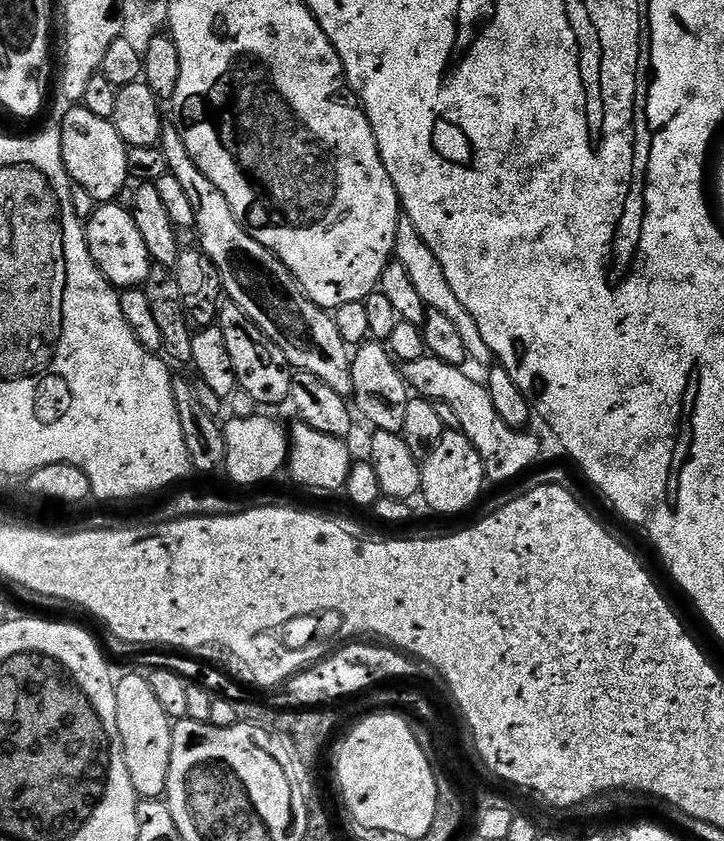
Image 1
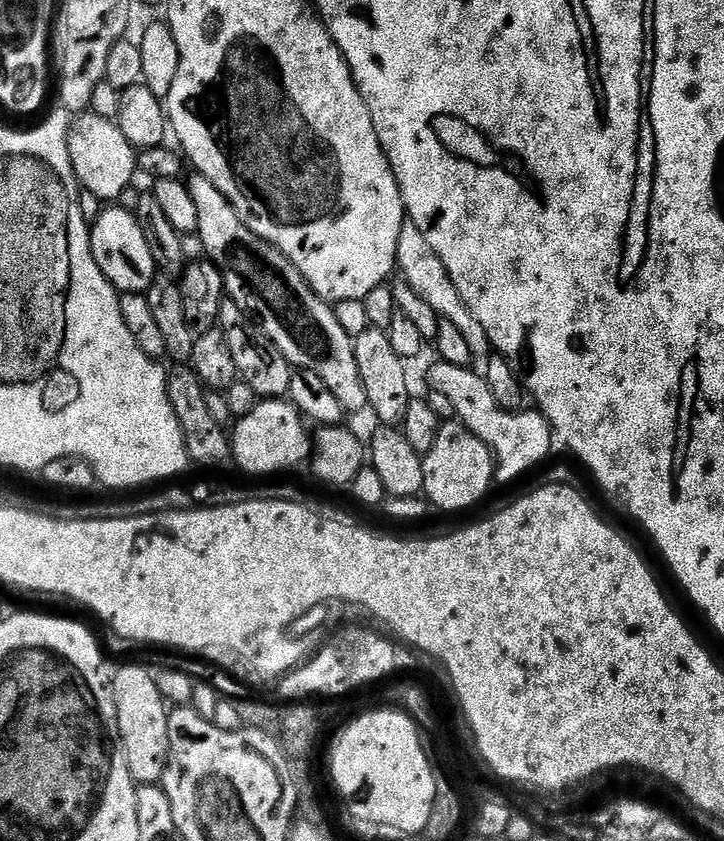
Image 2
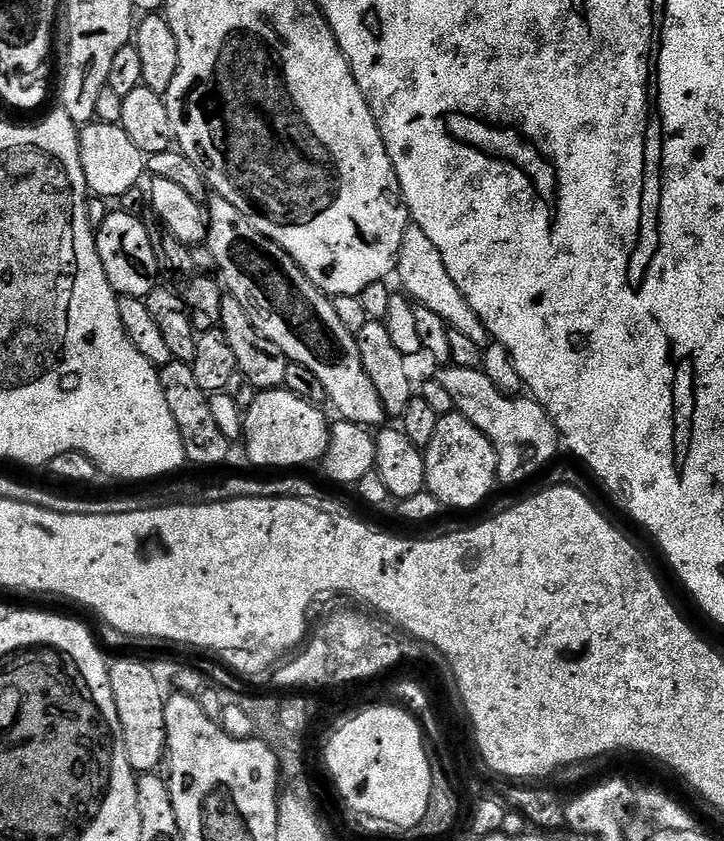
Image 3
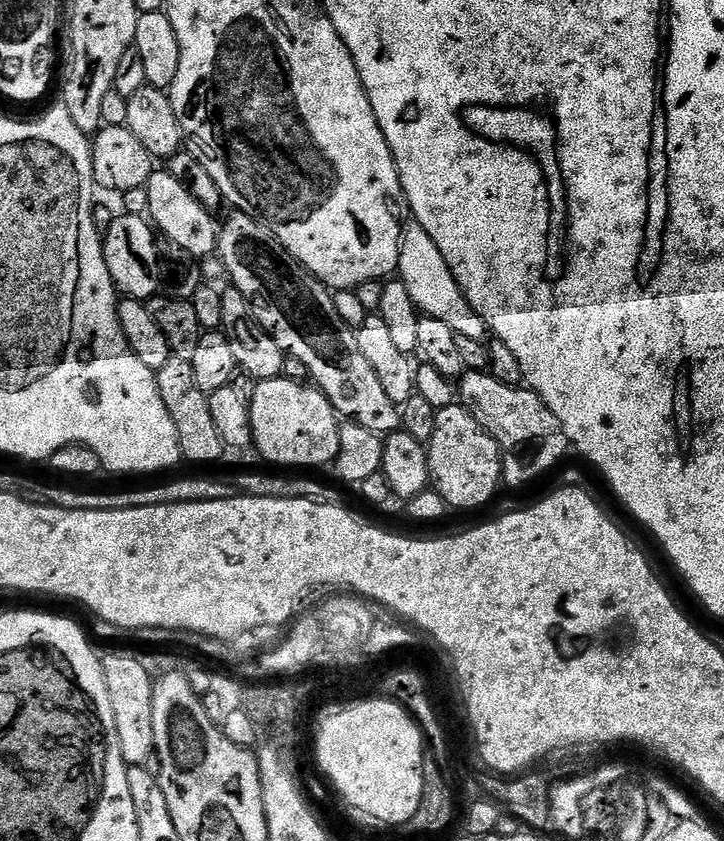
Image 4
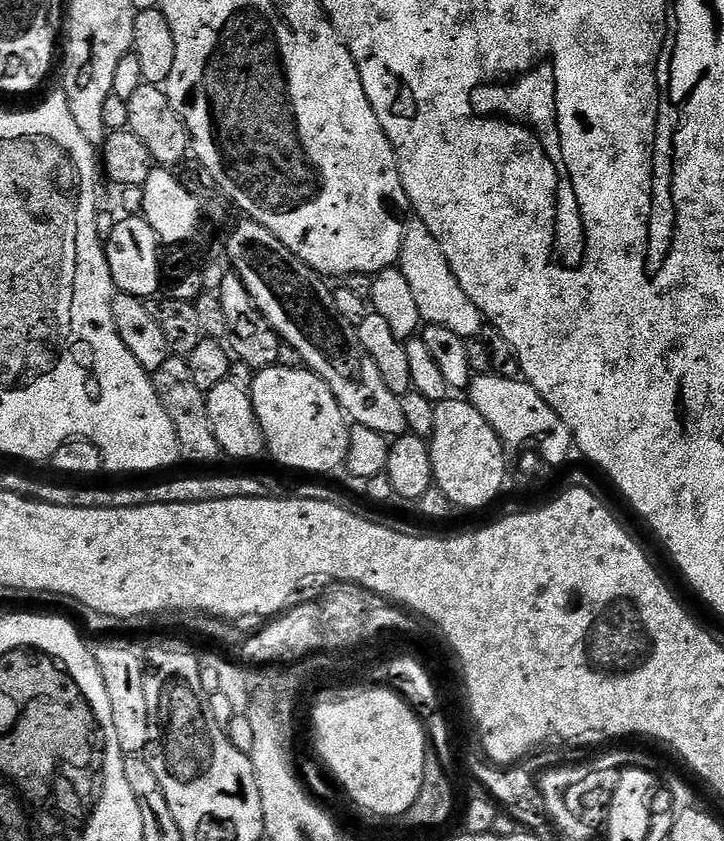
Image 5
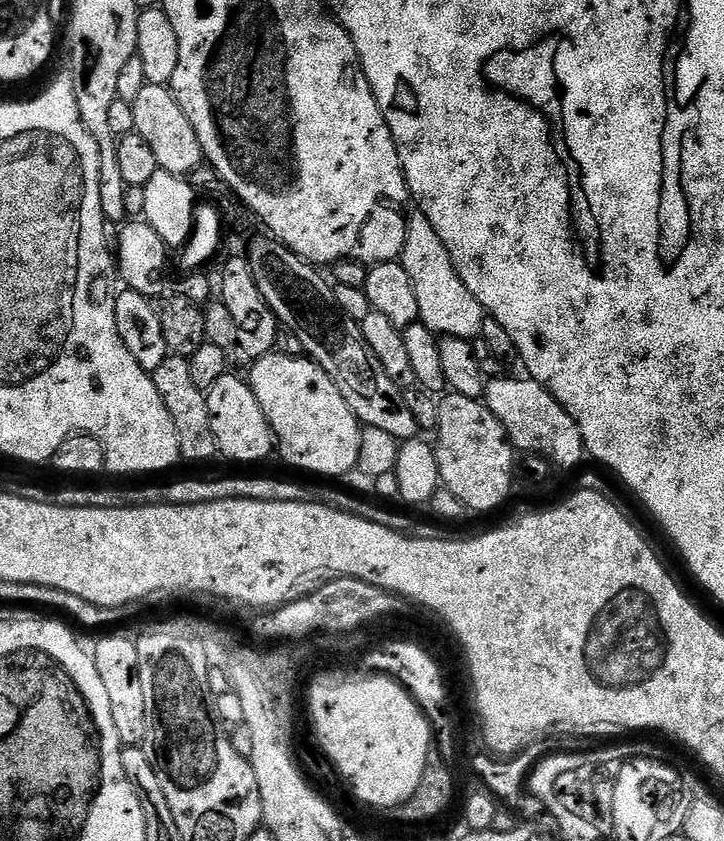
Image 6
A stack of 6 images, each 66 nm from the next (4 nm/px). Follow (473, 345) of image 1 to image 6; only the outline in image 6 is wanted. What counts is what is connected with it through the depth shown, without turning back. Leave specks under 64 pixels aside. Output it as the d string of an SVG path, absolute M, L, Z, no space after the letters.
M418 210L409 211L406 219L406 242L398 260L404 265L412 283L412 293L420 315L419 323L427 326L440 338L457 336L469 342L475 341L475 336L477 339L484 331L484 307L480 305L478 298L474 298L474 294L470 294L470 290L466 290L446 246L442 246L442 238L438 238L428 219Z

